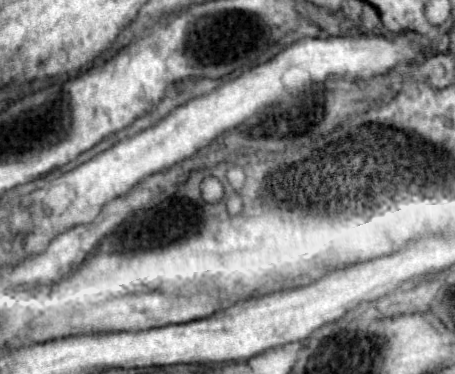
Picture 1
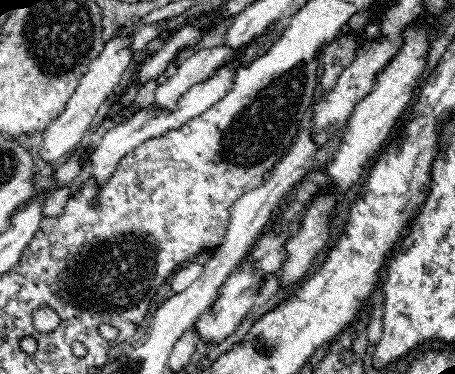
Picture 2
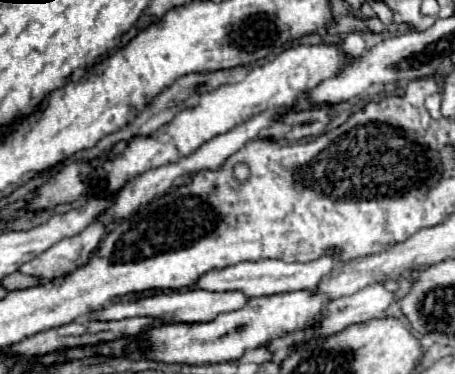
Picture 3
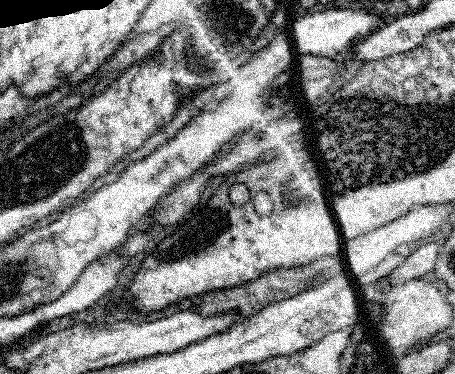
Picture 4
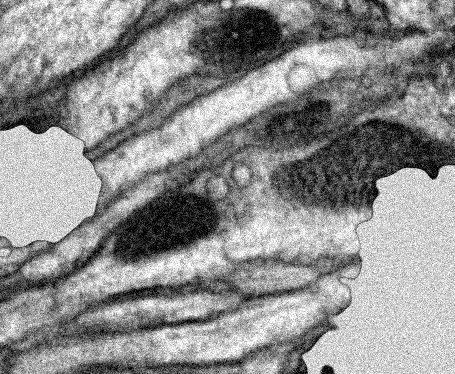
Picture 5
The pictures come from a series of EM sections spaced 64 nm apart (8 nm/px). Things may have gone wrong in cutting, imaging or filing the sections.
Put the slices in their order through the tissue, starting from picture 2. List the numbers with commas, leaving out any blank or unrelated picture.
2, 3, 5, 1, 4

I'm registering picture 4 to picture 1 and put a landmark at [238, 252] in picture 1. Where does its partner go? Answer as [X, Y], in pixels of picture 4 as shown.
[271, 247]

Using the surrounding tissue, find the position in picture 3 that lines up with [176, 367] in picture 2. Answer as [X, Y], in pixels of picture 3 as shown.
[353, 48]

